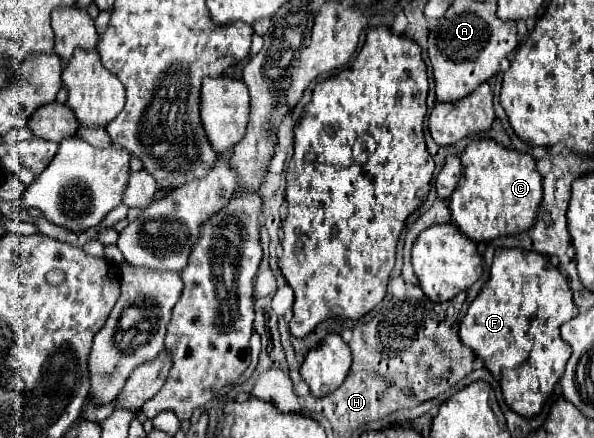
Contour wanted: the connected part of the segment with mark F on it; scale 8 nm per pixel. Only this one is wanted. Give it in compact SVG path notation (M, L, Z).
M500 249L494 255L490 279L470 303L458 335L460 341L484 361L494 379L498 379L506 405L522 417L536 417L554 391L554 385L564 375L564 365L570 359L570 347L560 337L560 325L572 319L574 311L568 279L548 261L548 257L522 249Z

